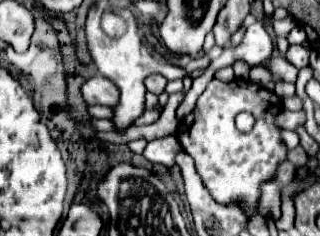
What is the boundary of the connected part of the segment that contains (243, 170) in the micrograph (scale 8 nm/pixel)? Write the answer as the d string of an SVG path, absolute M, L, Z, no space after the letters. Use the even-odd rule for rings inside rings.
M211 79L207 89L199 95L195 109L187 117L181 119L177 139L183 147L183 151L195 159L195 167L197 167L203 183L211 191L211 195L217 203L225 205L225 203L237 201L243 205L247 215L253 215L257 201L259 201L259 195L261 195L261 191L259 191L261 183L273 177L277 163L283 161L287 155L287 147L279 135L281 131L275 127L275 115L279 111L281 111L281 99L275 93L269 93L267 89L263 89L261 85L255 85L251 81L241 81L241 79L235 79L231 83ZM241 111L247 111L255 117L255 125L249 133L241 133L235 127L235 115Z

